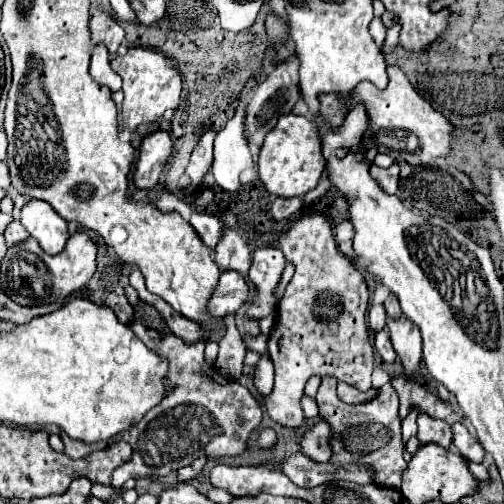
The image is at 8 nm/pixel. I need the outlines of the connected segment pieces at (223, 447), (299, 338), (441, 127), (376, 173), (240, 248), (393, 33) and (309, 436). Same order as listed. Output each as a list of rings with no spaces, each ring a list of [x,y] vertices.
[[[132,321],[130,329],[142,339],[156,355],[164,355],[168,361],[166,373],[166,395],[164,399],[152,407],[136,425],[128,431],[114,435],[108,441],[92,444],[80,439],[72,439],[60,433],[64,441],[64,453],[72,459],[80,459],[86,453],[100,450],[101,445],[110,445],[114,441],[128,441],[132,445],[132,457],[124,465],[116,467],[112,473],[110,487],[120,495],[122,487],[128,479],[142,477],[164,477],[174,473],[176,469],[192,463],[196,457],[224,457],[224,455],[240,455],[246,449],[248,433],[252,431],[252,401],[254,397],[246,387],[236,381],[230,381],[222,375],[206,375],[204,369],[212,369],[204,361],[204,343],[186,345],[176,335],[168,333],[164,339],[158,337],[156,329],[146,329],[142,323]]]
[[[306,215],[286,229],[278,239],[286,261],[294,265],[294,275],[278,303],[276,323],[268,337],[268,353],[276,369],[272,393],[264,395],[264,407],[272,421],[284,427],[304,423],[300,395],[312,375],[334,375],[360,391],[372,387],[374,349],[366,325],[368,287],[364,275],[338,251],[332,225],[322,215]]]
[[[388,65],[388,85],[386,89],[378,89],[368,81],[358,83],[348,95],[332,95],[332,93],[320,93],[320,117],[324,123],[332,121],[336,127],[342,125],[344,117],[348,111],[364,103],[368,119],[370,119],[370,129],[362,135],[364,139],[364,149],[374,149],[378,147],[380,153],[390,155],[392,159],[402,159],[410,165],[426,165],[432,163],[438,157],[444,157],[450,147],[450,133],[452,125],[444,115],[440,115],[402,75],[402,71],[396,65]]]
[[[372,163],[370,175],[376,179],[376,183],[378,183],[388,195],[396,195],[396,191],[398,191],[398,165],[392,165],[392,167],[388,167],[388,169],[382,169],[382,167],[378,167],[378,165]]]
[[[226,225],[222,231],[222,237],[214,251],[214,261],[218,263],[218,267],[222,271],[234,269],[242,275],[246,275],[252,265],[252,251],[250,251],[246,239],[242,235],[238,235],[238,231],[232,229],[230,225]]]
[[[396,23],[394,27],[388,29],[388,35],[386,35],[386,41],[384,41],[384,53],[390,53],[396,45],[398,45],[398,33],[400,33],[400,23]]]
[[[318,421],[316,425],[308,427],[298,441],[300,453],[310,457],[316,463],[328,463],[330,451],[328,451],[328,439],[330,439],[330,427],[324,421]]]

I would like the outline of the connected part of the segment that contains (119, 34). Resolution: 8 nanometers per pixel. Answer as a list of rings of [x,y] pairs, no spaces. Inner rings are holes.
[[[96,11],[90,17],[90,39],[94,45],[106,45],[106,49],[114,55],[124,39],[124,29],[104,11]]]

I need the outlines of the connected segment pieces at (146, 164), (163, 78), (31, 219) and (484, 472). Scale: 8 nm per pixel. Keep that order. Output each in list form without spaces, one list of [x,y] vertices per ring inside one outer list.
[[[158,129],[144,135],[134,171],[134,185],[140,189],[152,189],[158,183],[160,173],[164,171],[168,157],[172,155],[172,149],[174,143],[166,131]]]
[[[130,47],[126,55],[118,55],[112,61],[112,69],[122,77],[122,119],[126,131],[136,131],[138,125],[158,121],[166,109],[176,109],[180,103],[182,79],[176,67],[168,63],[164,53],[146,47]]]
[[[30,199],[22,207],[20,221],[48,255],[60,253],[70,237],[68,223],[60,219],[60,215],[56,215],[56,211],[52,211],[52,207],[44,201]]]
[[[486,453],[484,456],[484,459],[482,463],[473,463],[471,461],[469,462],[469,469],[470,471],[481,481],[489,482],[490,476],[488,475],[488,469],[487,467],[490,465],[490,463],[493,463],[494,460],[492,456],[489,453]]]

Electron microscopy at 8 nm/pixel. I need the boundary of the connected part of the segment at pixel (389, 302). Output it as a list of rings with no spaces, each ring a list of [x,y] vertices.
[[[388,295],[388,299],[384,301],[384,309],[386,309],[386,313],[388,313],[388,317],[400,317],[402,315],[402,311],[400,311],[400,303],[398,303],[398,299],[396,299],[396,295]]]

